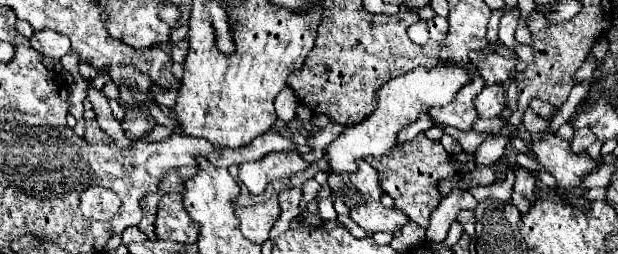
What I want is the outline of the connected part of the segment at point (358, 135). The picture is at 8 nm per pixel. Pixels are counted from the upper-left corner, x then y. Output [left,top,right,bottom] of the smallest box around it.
[326,64,468,172]

